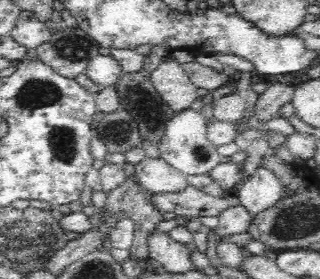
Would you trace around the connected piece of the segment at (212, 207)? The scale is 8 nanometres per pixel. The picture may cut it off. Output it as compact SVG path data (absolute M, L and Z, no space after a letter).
M189 185L177 192L156 194L152 202L160 213L174 212L176 216L190 217L218 217L222 210L230 207L224 196L211 196Z

